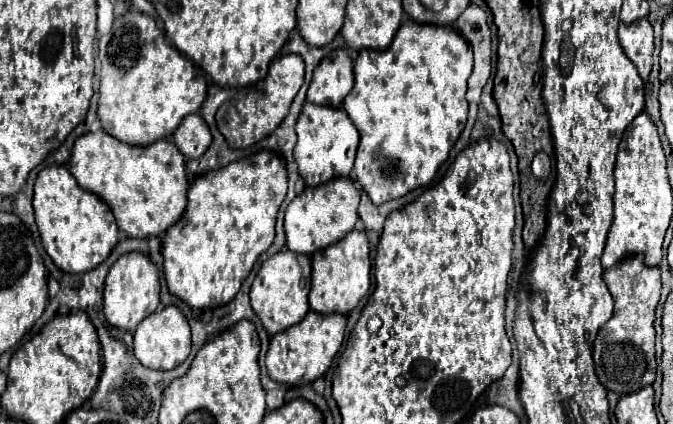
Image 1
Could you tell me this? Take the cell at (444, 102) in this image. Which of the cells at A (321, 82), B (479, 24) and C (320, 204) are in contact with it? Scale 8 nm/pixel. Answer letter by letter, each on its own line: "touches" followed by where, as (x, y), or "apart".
A: touches (353, 82)
B: touches (471, 49)
C: touches (356, 182)

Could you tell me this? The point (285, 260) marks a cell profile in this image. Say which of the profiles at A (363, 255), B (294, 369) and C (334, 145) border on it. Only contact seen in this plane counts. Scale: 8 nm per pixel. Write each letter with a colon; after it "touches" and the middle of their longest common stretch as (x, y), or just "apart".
A: touches (310, 282)
B: touches (292, 325)
C: apart

